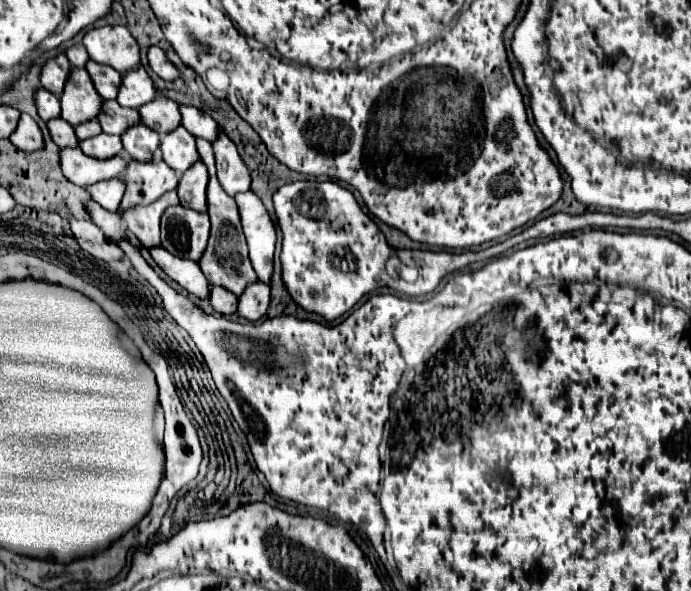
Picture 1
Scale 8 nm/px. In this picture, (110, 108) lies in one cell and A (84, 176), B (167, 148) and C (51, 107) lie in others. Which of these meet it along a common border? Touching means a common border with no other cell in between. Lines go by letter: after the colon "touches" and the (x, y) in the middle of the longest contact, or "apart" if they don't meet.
A: apart
B: apart
C: apart

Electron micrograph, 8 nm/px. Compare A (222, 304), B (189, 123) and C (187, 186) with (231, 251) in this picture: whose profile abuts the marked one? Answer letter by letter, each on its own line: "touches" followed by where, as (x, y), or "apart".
A: touches (227, 289)
B: touches (204, 140)
C: touches (207, 184)

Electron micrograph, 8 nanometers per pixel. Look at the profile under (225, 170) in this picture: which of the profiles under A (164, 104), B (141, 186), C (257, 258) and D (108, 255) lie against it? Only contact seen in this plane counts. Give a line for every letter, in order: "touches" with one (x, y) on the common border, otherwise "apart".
A: apart
B: apart
C: touches (241, 193)
D: apart

